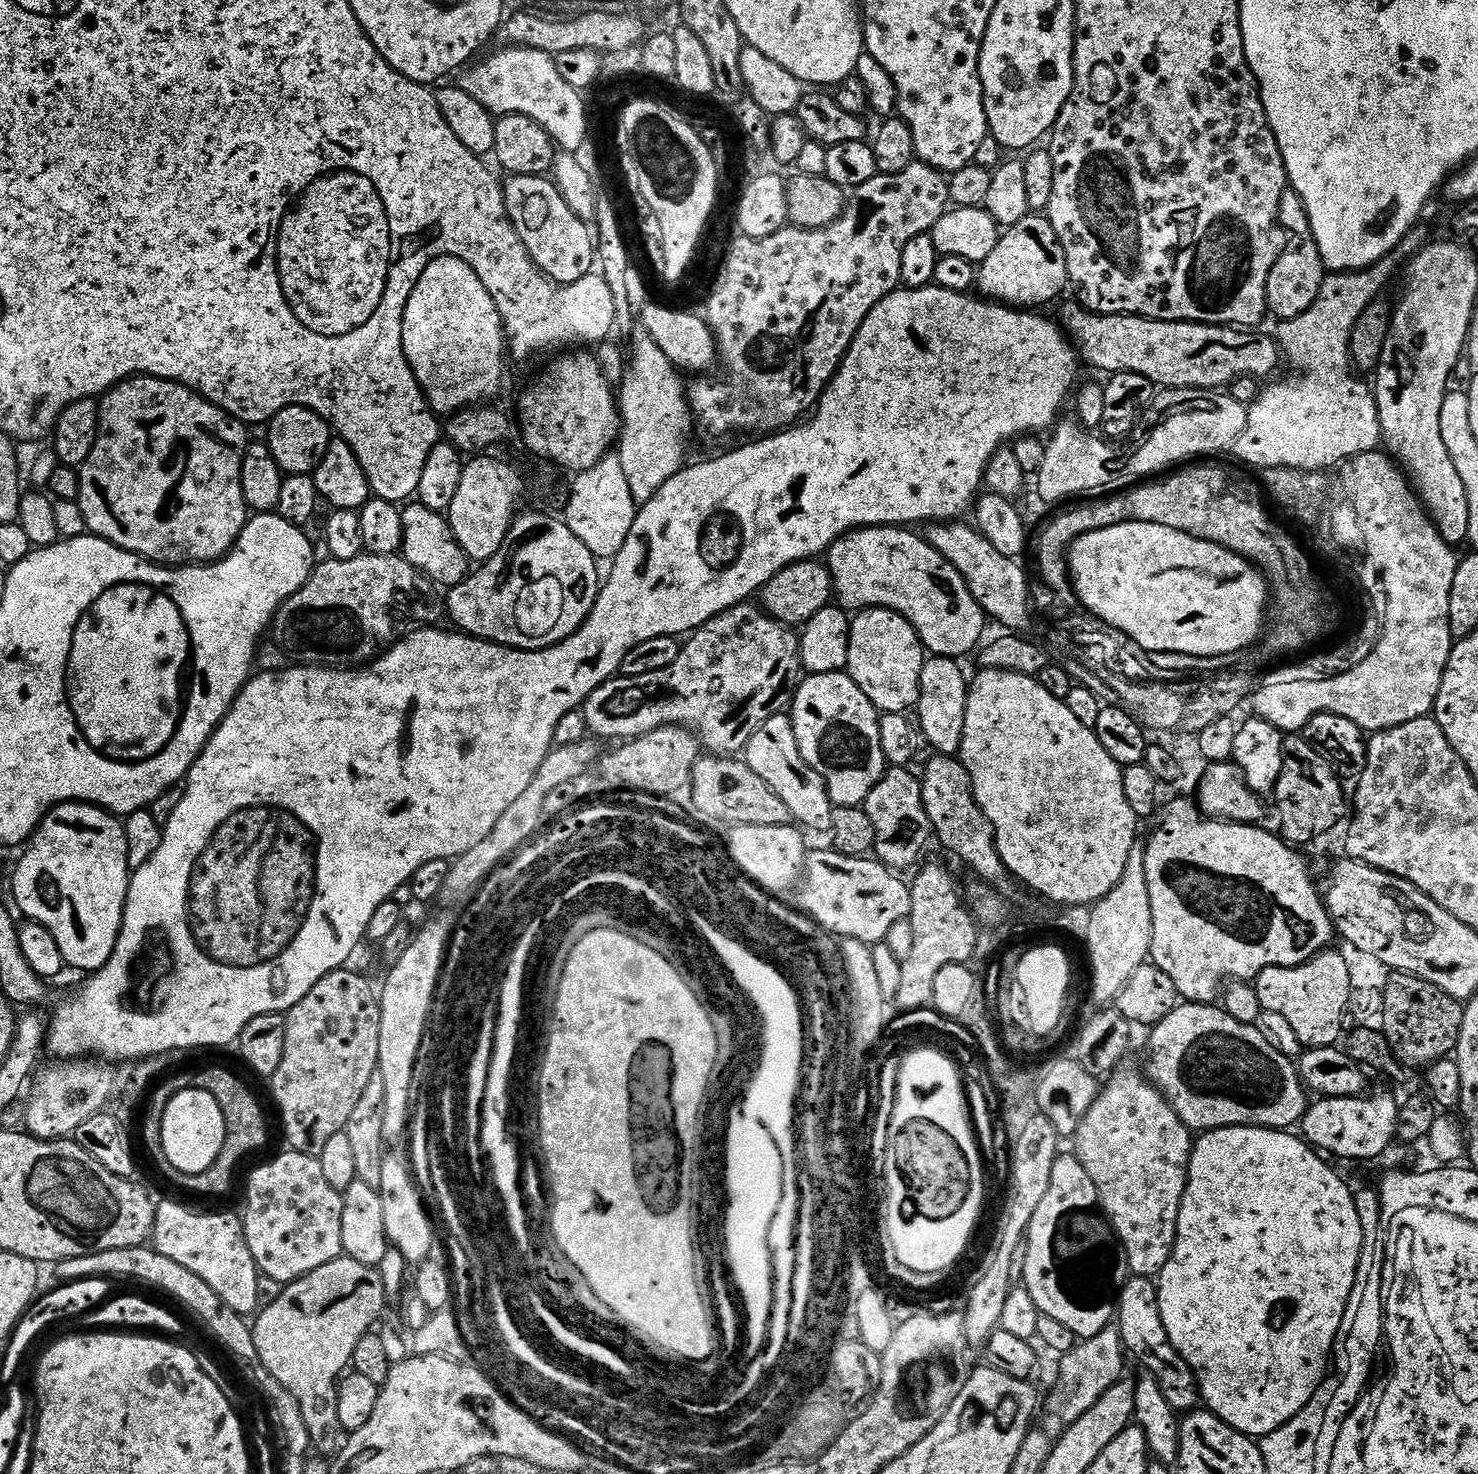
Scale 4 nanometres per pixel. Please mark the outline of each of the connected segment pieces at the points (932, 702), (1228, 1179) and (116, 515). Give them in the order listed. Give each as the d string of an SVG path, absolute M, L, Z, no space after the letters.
M932 656L931 658L925 659L924 665L922 666L922 682L920 683L920 702L918 705L918 727L922 733L923 739L933 749L933 753L939 754L941 756L956 756L959 753L960 747L962 746L962 734L964 733L964 727L966 726L966 702L968 701L968 689L970 687L969 677L964 677L964 672L959 668L957 661L951 656Z
M1237 1126L1215 1128L1213 1132L1203 1133L1195 1141L1188 1167L1186 1190L1182 1194L1182 1206L1178 1210L1176 1245L1172 1257L1156 1280L1162 1326L1166 1326L1166 1334L1174 1350L1178 1350L1182 1358L1186 1358L1190 1370L1196 1375L1203 1407L1234 1430L1251 1438L1269 1436L1286 1422L1295 1420L1329 1375L1336 1335L1342 1326L1351 1291L1354 1290L1359 1256L1363 1250L1364 1231L1358 1218L1353 1189L1348 1189L1347 1182L1327 1164L1329 1161L1317 1149L1299 1135L1296 1137L1291 1136L1292 1134L1291 1131L1278 1128Z
M134 376L122 381L114 388L108 389L106 395L99 401L100 405L100 433L96 436L94 450L90 450L90 458L80 465L80 498L79 505L86 518L88 532L93 536L100 536L103 540L117 544L132 552L135 556L142 556L154 564L165 566L191 566L194 564L213 564L215 560L222 560L238 542L242 530L250 519L248 503L242 494L242 462L244 450L250 443L249 429L245 424L236 420L228 412L223 412L217 404L212 404L204 396L193 392L185 384L176 384L172 380L163 380L153 376Z

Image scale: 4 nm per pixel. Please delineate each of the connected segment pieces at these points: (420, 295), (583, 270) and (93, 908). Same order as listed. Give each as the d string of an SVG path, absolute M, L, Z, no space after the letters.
M456 256L436 259L415 284L404 311L402 346L428 407L437 414L451 414L483 405L500 392L500 383L504 380L504 356L506 360L504 319L498 314L498 306L478 274Z
M544 174L509 175L507 179L508 184L506 180L503 189L508 217L522 246L526 246L541 272L557 286L573 284L593 275L597 263L597 241L593 229L589 221L578 218L574 210L570 210L555 183Z
M73 802L70 804L58 804L52 811L44 815L44 820L33 832L31 840L27 841L24 853L20 856L20 861L16 864L16 869L12 872L12 896L16 899L16 904L25 913L27 919L38 922L54 934L54 939L58 941L58 950L62 950L62 958L69 969L77 968L83 974L98 972L106 966L110 954L114 954L114 946L118 942L118 934L124 925L124 907L128 901L128 885L130 883L130 869L128 867L128 847L126 846L126 834L123 823L113 813L105 812L102 808L97 808L94 804L81 804Z

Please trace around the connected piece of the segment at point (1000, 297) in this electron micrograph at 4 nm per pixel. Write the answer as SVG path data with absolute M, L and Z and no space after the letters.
M1029 214L1009 227L998 246L978 265L979 295L1021 310L1039 309L1039 304L1058 299L1068 287L1066 250L1062 250L1062 242L1058 242L1058 234L1044 214Z

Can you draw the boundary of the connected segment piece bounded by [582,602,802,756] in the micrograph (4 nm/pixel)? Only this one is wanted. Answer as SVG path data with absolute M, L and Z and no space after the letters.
M755 603L735 604L730 610L710 618L683 641L678 658L666 670L650 674L621 676L619 674L600 684L586 698L582 711L586 726L593 737L601 736L612 742L627 742L644 736L667 724L693 729L703 747L717 756L743 753L750 738L771 716L779 716L791 705L796 687L802 679L800 638L795 627L774 619Z

